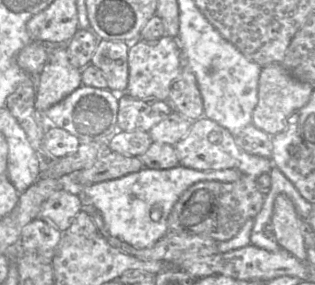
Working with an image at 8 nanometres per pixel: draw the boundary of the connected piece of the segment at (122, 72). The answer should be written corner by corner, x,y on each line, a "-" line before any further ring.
102,39
90,64
97,67
107,81
107,89
115,94
126,90
129,77
129,44
124,41

